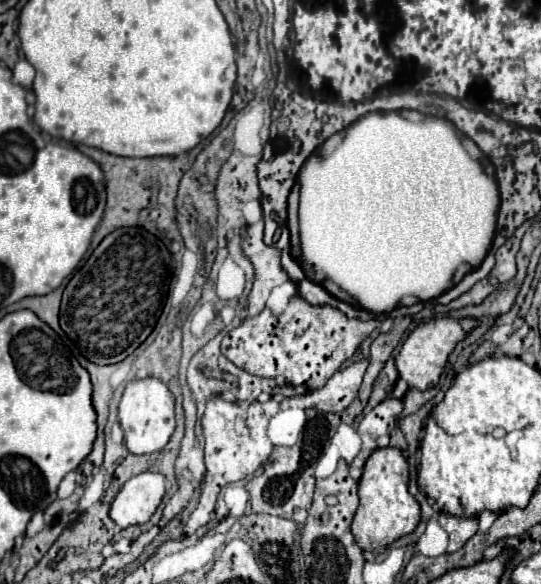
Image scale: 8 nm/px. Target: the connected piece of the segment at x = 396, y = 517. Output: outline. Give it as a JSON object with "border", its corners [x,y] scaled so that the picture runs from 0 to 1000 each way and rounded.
{"border":[[[725,764],[695,767],[688,781],[677,788],[673,812],[662,825],[665,866],[651,894],[651,914],[669,942],[713,938],[728,925],[769,908],[776,894],[776,863],[754,842],[754,822],[758,822],[754,791],[736,767]]]}

